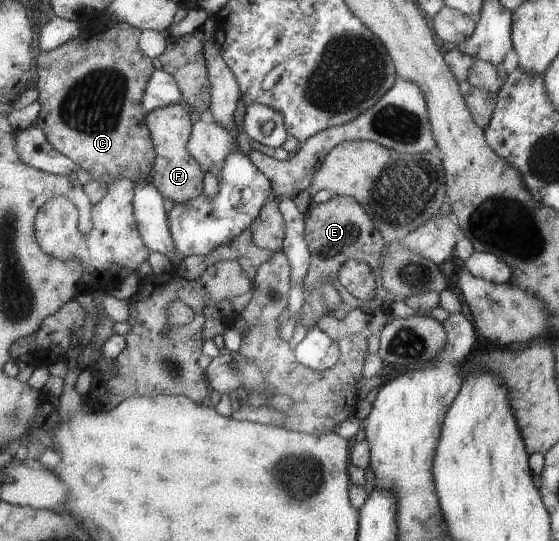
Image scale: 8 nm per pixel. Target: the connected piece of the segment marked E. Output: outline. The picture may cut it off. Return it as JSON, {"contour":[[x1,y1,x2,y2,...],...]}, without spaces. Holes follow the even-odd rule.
{"contour":[[331,194,331,197,324,203,312,203,304,214,303,235,309,250,309,267,303,276,304,289,308,291,318,288,321,277,326,277,330,282,335,283,341,301,335,311,334,318,342,318,352,309,358,308,370,312,380,311,394,301,394,297,382,286,380,258,386,247,384,236,373,225,372,219,366,214,357,199],[348,259,364,261,369,265,370,274,375,282,373,296,369,303,354,298,337,282,338,269]]}

